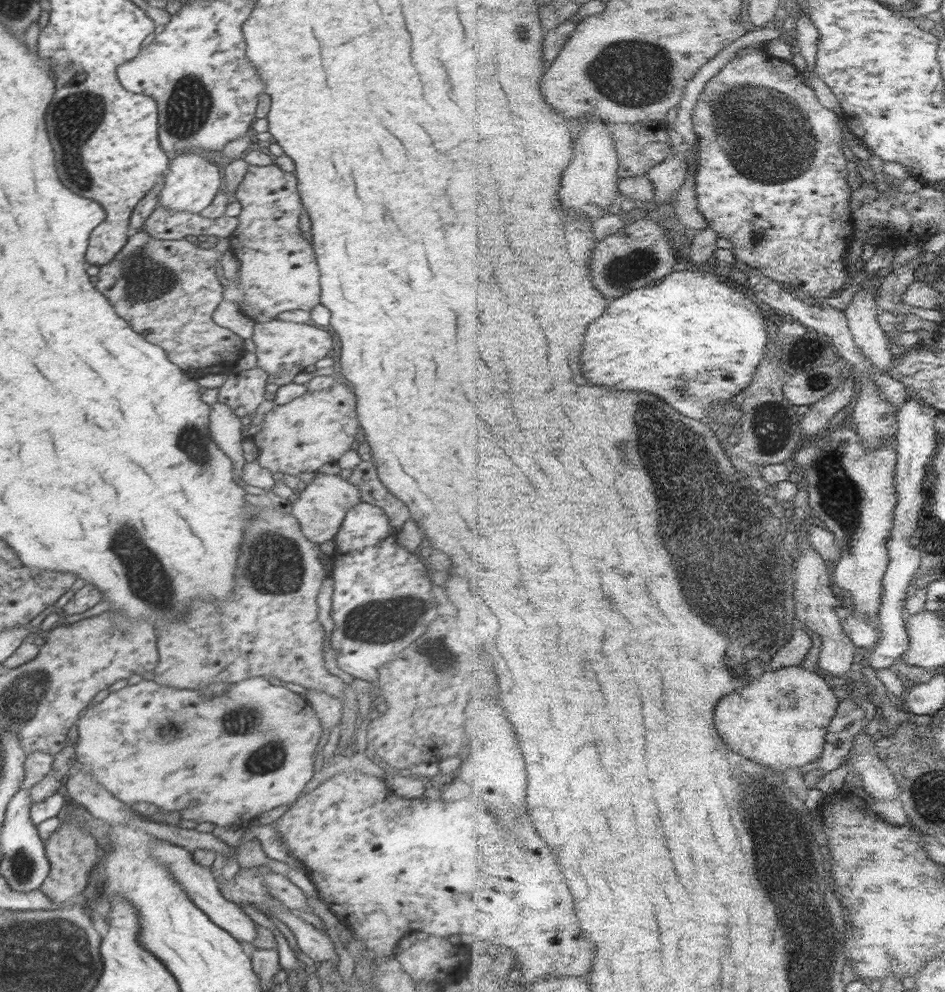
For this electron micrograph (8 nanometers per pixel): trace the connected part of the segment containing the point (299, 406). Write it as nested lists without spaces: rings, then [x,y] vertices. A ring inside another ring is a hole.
[[[343,380],[337,381],[322,392],[308,394],[306,391],[288,404],[276,405],[258,418],[260,431],[251,435],[252,440],[260,448],[258,463],[280,477],[283,474],[296,476],[300,472],[317,472],[318,468],[324,464],[338,461],[345,452],[352,448],[352,443],[356,442],[354,436],[360,429],[360,426],[356,425],[356,407],[355,394]],[[334,390],[338,390],[340,394],[338,410],[334,408],[336,406],[334,398],[338,398]],[[350,398],[352,398],[352,418],[344,418],[342,414],[346,414]]]

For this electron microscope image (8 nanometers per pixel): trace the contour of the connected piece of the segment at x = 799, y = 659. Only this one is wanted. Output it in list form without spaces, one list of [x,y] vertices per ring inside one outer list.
[[[797,625],[793,639],[773,658],[771,668],[778,671],[786,667],[802,666],[812,648],[812,636],[804,630],[804,626]]]

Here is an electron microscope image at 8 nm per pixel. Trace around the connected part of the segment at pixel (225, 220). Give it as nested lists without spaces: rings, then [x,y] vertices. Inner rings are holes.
[[[158,205],[142,228],[155,239],[173,241],[186,236],[230,237],[237,226],[236,216],[204,218],[201,213],[172,212],[165,206]]]

